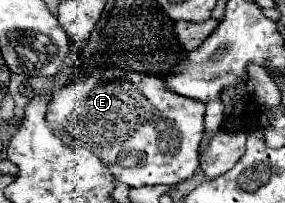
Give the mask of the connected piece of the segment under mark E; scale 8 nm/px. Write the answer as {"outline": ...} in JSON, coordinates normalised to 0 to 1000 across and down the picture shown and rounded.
{"outline":[[[291,335],[270,394],[235,404],[193,443],[165,591],[186,611],[193,660],[221,670],[221,700],[249,729],[284,719],[340,759],[375,818],[396,818],[396,857],[418,897],[453,916],[621,916],[670,877],[698,828],[698,700],[712,670],[719,522],[691,493],[656,493],[579,443],[572,394],[523,355],[474,355],[446,335]]]}

